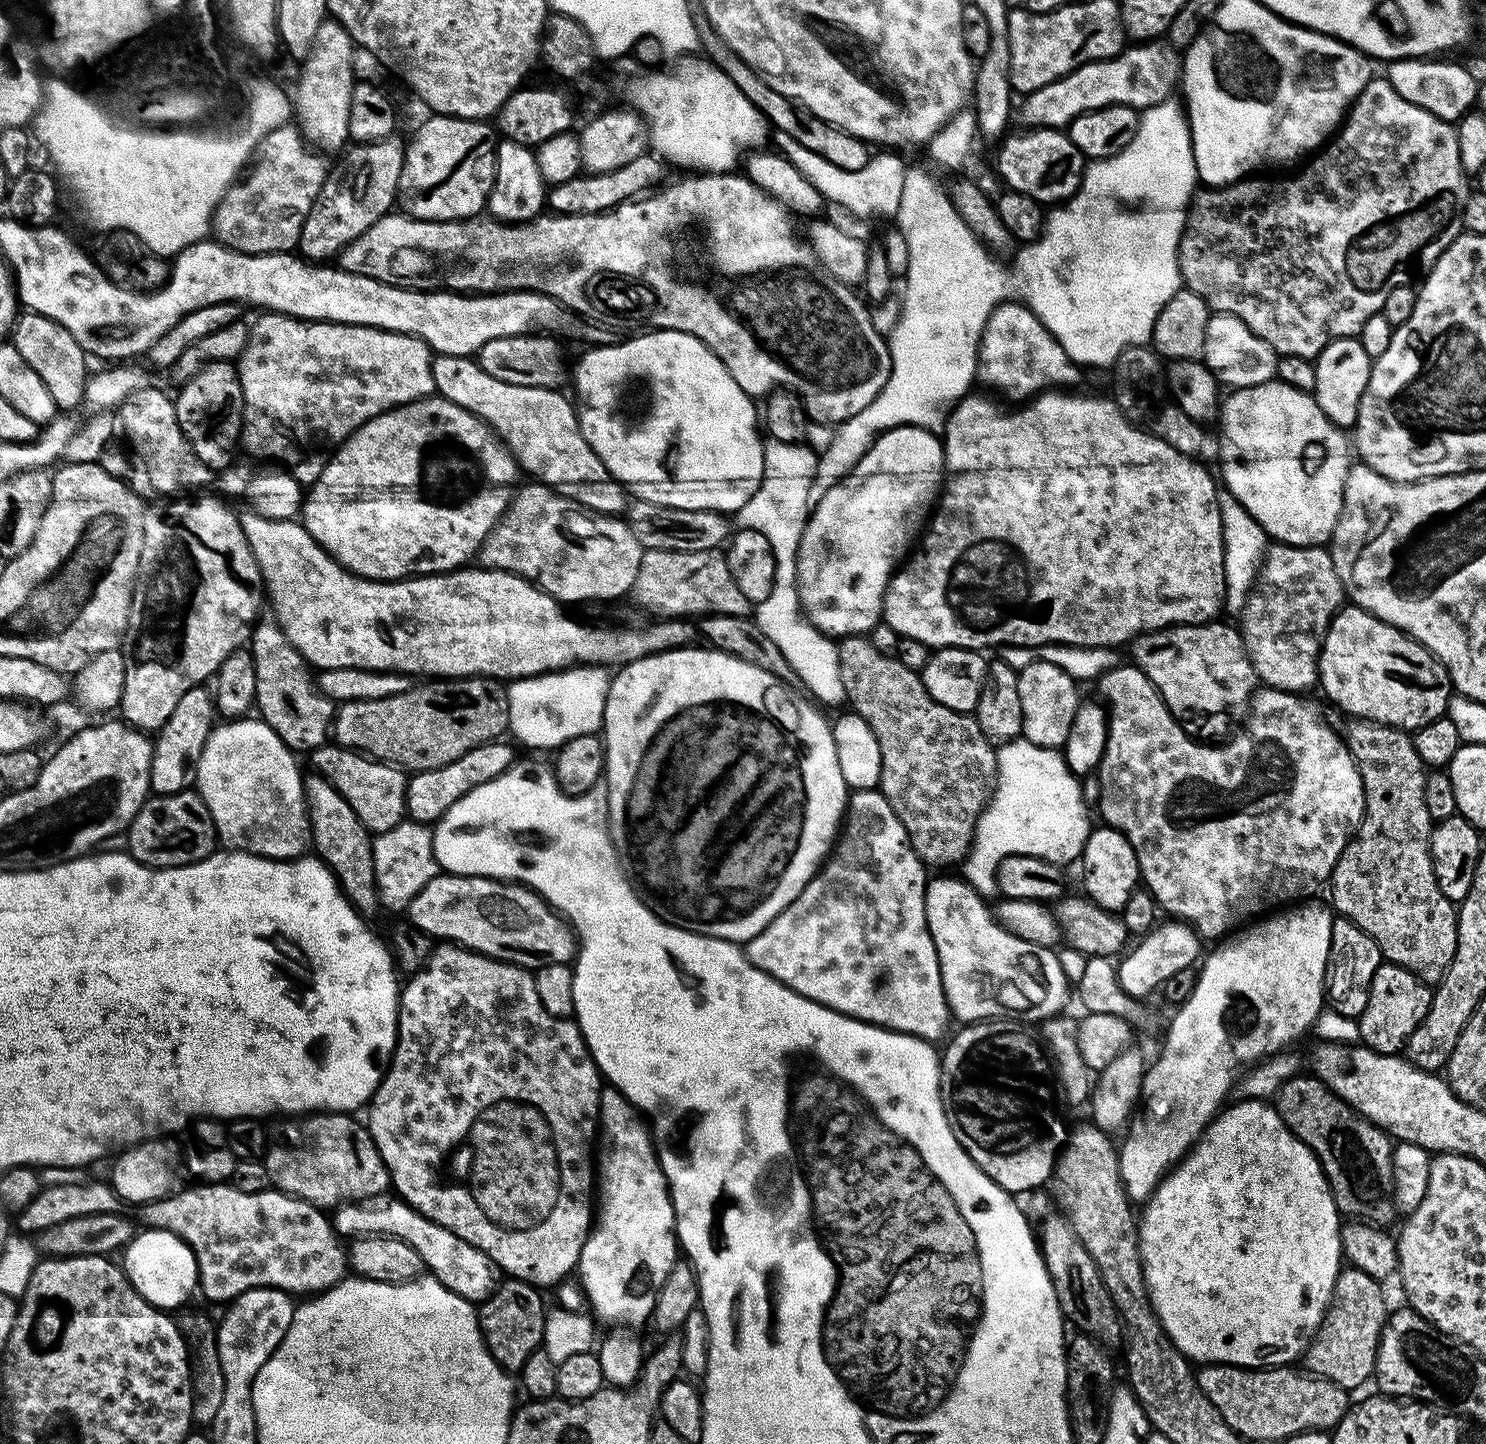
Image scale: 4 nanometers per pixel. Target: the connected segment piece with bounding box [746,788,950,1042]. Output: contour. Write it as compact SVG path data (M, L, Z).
M862 788L853 791L849 795L842 824L842 831L839 833L830 855L820 865L816 875L812 877L812 881L798 894L798 898L794 898L794 902L790 902L790 906L782 909L753 940L747 941L747 958L758 970L762 970L767 976L773 976L779 984L785 984L787 988L797 992L798 995L818 1002L823 1008L829 1008L844 1016L851 1016L853 1020L862 1020L865 1024L875 1024L893 1032L907 1032L909 1036L919 1036L920 1039L929 1042L937 1042L936 1040L940 1039L943 1041L945 1039L944 1031L948 1028L948 1020L950 1021L950 1013L940 977L940 963L934 946L934 938L929 934L926 922L924 889L928 887L930 879L929 873L924 873L926 865L918 858L914 846L910 846L906 826L902 826L898 822L898 814L894 814L894 810L890 810L890 802L886 802L886 798L878 790Z

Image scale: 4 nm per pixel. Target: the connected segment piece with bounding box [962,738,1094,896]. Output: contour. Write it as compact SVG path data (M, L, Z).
M1023 738L1001 743L996 748L996 783L994 791L990 797L990 803L980 813L979 820L973 832L972 845L962 862L962 869L964 868L964 872L962 872L963 879L980 895L990 896L991 894L994 896L998 894L995 877L996 868L1000 864L1000 861L1005 860L1007 856L1037 856L1043 860L1049 860L1051 864L1059 864L1061 866L1067 866L1071 860L1072 863L1079 861L1080 853L1084 851L1084 844L1088 841L1088 834L1094 827L1093 821L1088 821L1088 808L1084 805L1084 792L1080 789L1079 783L1081 784L1081 781L1078 779L1076 773L1068 769L1067 762L1064 761L1063 755L1057 749L1034 746L1034 742Z

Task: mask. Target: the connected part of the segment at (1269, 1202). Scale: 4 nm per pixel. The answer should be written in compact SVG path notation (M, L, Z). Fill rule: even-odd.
M1248 1098L1244 1104L1236 1104L1225 1107L1220 1115L1209 1124L1203 1136L1192 1145L1191 1152L1160 1181L1159 1186L1150 1195L1143 1205L1144 1213L1139 1213L1138 1216L1138 1235L1140 1238L1140 1262L1144 1267L1144 1288L1148 1297L1152 1300L1152 1309L1156 1311L1156 1317L1159 1318L1160 1324L1164 1327L1164 1333L1172 1339L1172 1344L1183 1355L1188 1357L1189 1361L1203 1362L1204 1364L1235 1364L1237 1368L1275 1368L1277 1366L1291 1365L1303 1355L1303 1352L1311 1344L1311 1339L1316 1335L1316 1330L1320 1327L1321 1321L1324 1319L1324 1314L1328 1310L1329 1304L1332 1303L1332 1291L1336 1289L1336 1279L1340 1277L1342 1271L1342 1253L1340 1246L1340 1227L1342 1225L1341 1213L1336 1210L1336 1203L1332 1197L1332 1191L1328 1185L1328 1179L1324 1177L1322 1166L1318 1162L1315 1154L1305 1146L1302 1141L1293 1132L1291 1132L1284 1123L1280 1120L1280 1115L1276 1113L1275 1107L1266 1105L1256 1098Z

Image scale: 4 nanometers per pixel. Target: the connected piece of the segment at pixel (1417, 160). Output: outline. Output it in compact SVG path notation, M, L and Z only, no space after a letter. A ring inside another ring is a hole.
M1373 78L1360 91L1360 96L1348 109L1338 131L1312 158L1301 172L1293 176L1280 176L1277 180L1245 178L1234 184L1204 190L1208 192L1197 191L1188 209L1188 218L1184 222L1184 232L1176 251L1183 287L1202 297L1213 313L1233 316L1246 322L1248 329L1265 340L1280 356L1314 358L1331 340L1342 336L1359 337L1362 326L1366 326L1370 317L1379 313L1382 302L1386 302L1386 294L1390 294L1394 286L1412 284L1412 276L1427 273L1435 266L1436 259L1461 235L1464 228L1463 210L1470 193L1470 180L1459 157L1457 129L1449 121L1430 114L1430 110L1422 110L1422 106L1406 102L1406 98L1402 98L1402 94L1398 94L1398 90L1394 90L1394 86L1384 78Z

